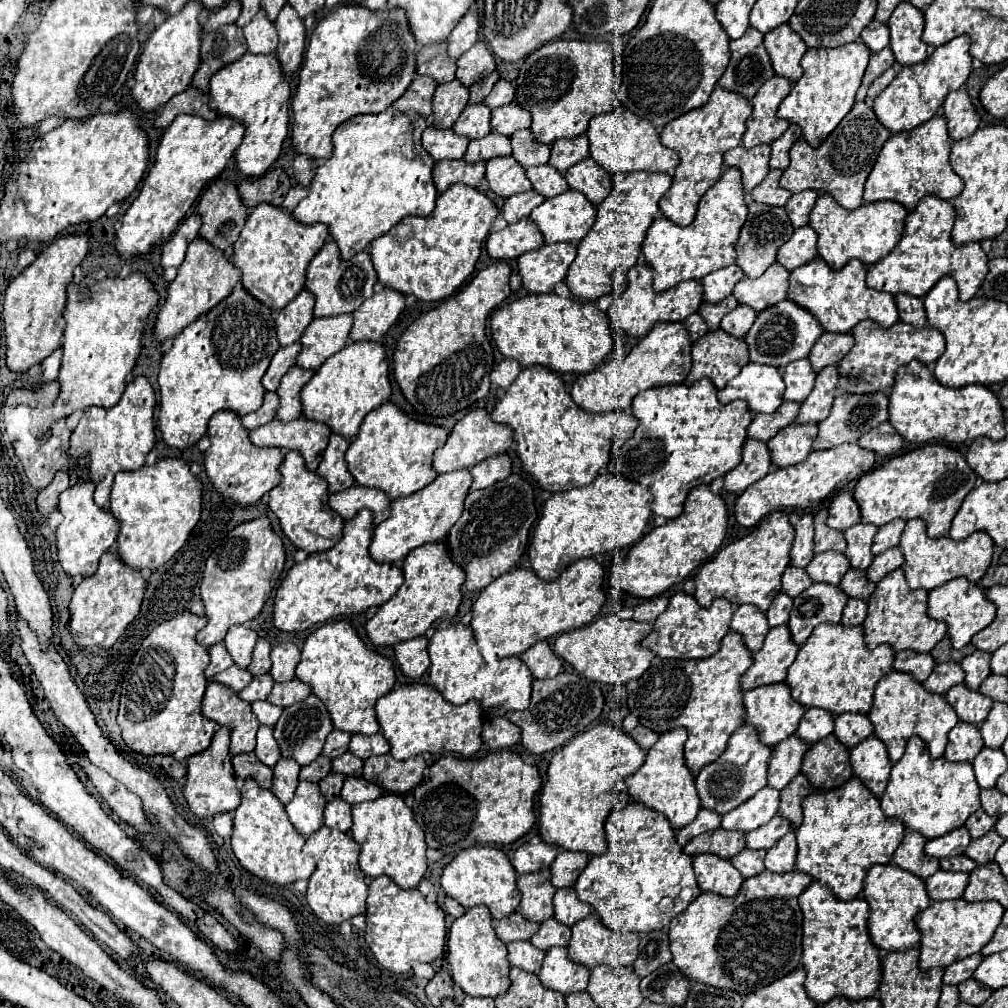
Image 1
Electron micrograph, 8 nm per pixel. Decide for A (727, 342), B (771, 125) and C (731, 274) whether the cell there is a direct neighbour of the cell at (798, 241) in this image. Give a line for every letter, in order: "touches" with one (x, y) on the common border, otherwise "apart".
A: apart
B: apart
C: apart

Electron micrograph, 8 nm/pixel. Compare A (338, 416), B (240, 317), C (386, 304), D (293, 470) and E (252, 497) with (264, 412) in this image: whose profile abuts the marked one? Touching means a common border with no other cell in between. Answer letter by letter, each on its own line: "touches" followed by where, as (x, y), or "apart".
A: apart
B: touches (257, 408)
C: apart
D: apart
E: touches (243, 426)

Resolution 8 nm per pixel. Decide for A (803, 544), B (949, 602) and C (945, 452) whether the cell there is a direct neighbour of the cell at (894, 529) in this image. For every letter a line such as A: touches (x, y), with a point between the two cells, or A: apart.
A: apart
B: apart
C: touches (893, 520)

